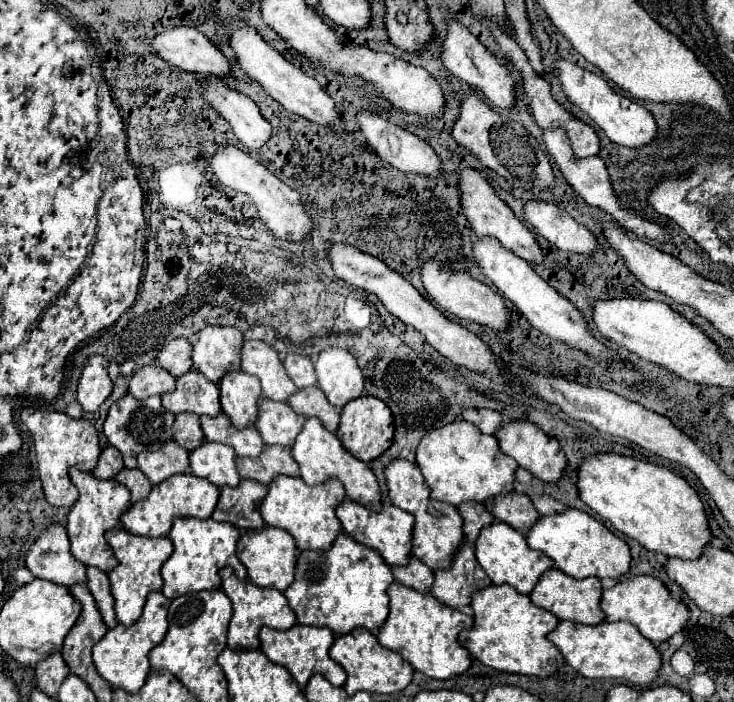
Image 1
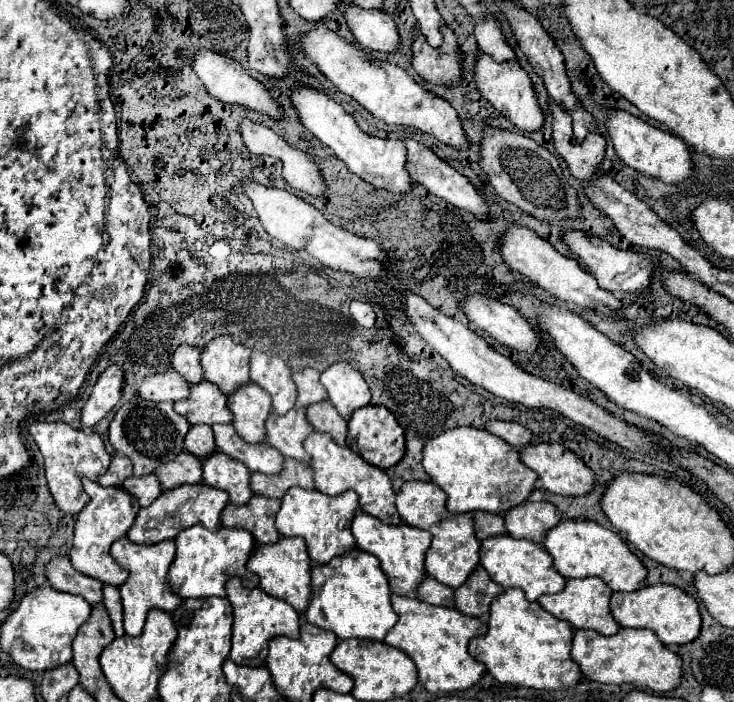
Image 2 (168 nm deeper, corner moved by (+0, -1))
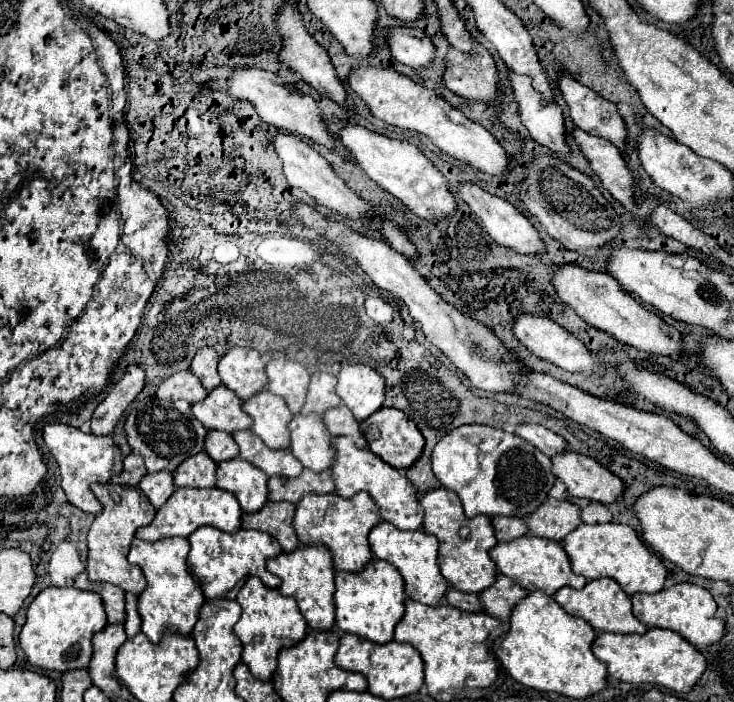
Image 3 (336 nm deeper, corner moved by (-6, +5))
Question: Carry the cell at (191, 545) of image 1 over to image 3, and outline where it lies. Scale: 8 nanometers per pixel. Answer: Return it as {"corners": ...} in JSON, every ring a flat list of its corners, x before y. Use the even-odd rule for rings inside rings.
{"corners":[[202,527,196,529,188,537,188,541,190,541,190,555,188,555,190,571,208,599,236,599,240,587,246,583,250,575,262,579,262,583,270,589,280,587,280,579,266,569,266,561,278,557,282,553,282,547,268,533,250,529,240,529,238,533,226,533,214,527]]}

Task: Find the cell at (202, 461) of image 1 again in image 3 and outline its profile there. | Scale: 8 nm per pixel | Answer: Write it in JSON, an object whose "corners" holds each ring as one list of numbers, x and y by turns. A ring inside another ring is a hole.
{"corners":[[236,457,234,461,224,461,222,465,218,465,216,477,218,477,216,485,220,489,234,493,236,499,240,501,240,507,244,513,256,513,268,503,268,477,266,477,266,473,262,473,258,467,250,465,248,461,242,461,240,457]]}

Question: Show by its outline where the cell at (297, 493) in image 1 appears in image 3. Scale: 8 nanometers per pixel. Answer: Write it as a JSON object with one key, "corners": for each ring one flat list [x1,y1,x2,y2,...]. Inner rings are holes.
{"corners":[[308,493,296,505,294,529,304,545,326,545,334,555,334,567,338,571,360,573,372,559,368,533,382,521,378,505,368,493,358,493,354,499,344,499,340,495,316,495]]}

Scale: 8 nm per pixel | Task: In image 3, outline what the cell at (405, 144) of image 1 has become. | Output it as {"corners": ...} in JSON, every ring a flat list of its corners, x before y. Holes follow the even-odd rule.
{"corners":[[466,183,466,185,460,185,460,197,470,205,470,209,482,219,486,231,490,233,490,237,498,243,498,245,504,245,508,249,514,249,516,253,520,255,546,255,546,247,538,235,538,229,528,221,528,217,524,213,520,213,512,203,496,197,496,195,490,195,486,193,484,189,480,189,478,185,472,185,472,183]]}

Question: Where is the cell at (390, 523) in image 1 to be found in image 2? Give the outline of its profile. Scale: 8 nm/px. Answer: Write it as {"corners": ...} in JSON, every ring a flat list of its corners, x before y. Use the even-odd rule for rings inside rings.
{"corners":[[358,511,352,521,352,535,356,539,356,547,362,551,374,555,380,559,380,565,390,581,390,587,398,595,412,595,418,587,418,583,424,579,424,553,430,545,432,535,428,531,422,531,418,527,398,523,398,525,386,525,380,519,374,519,372,515,366,515,364,511]]}

